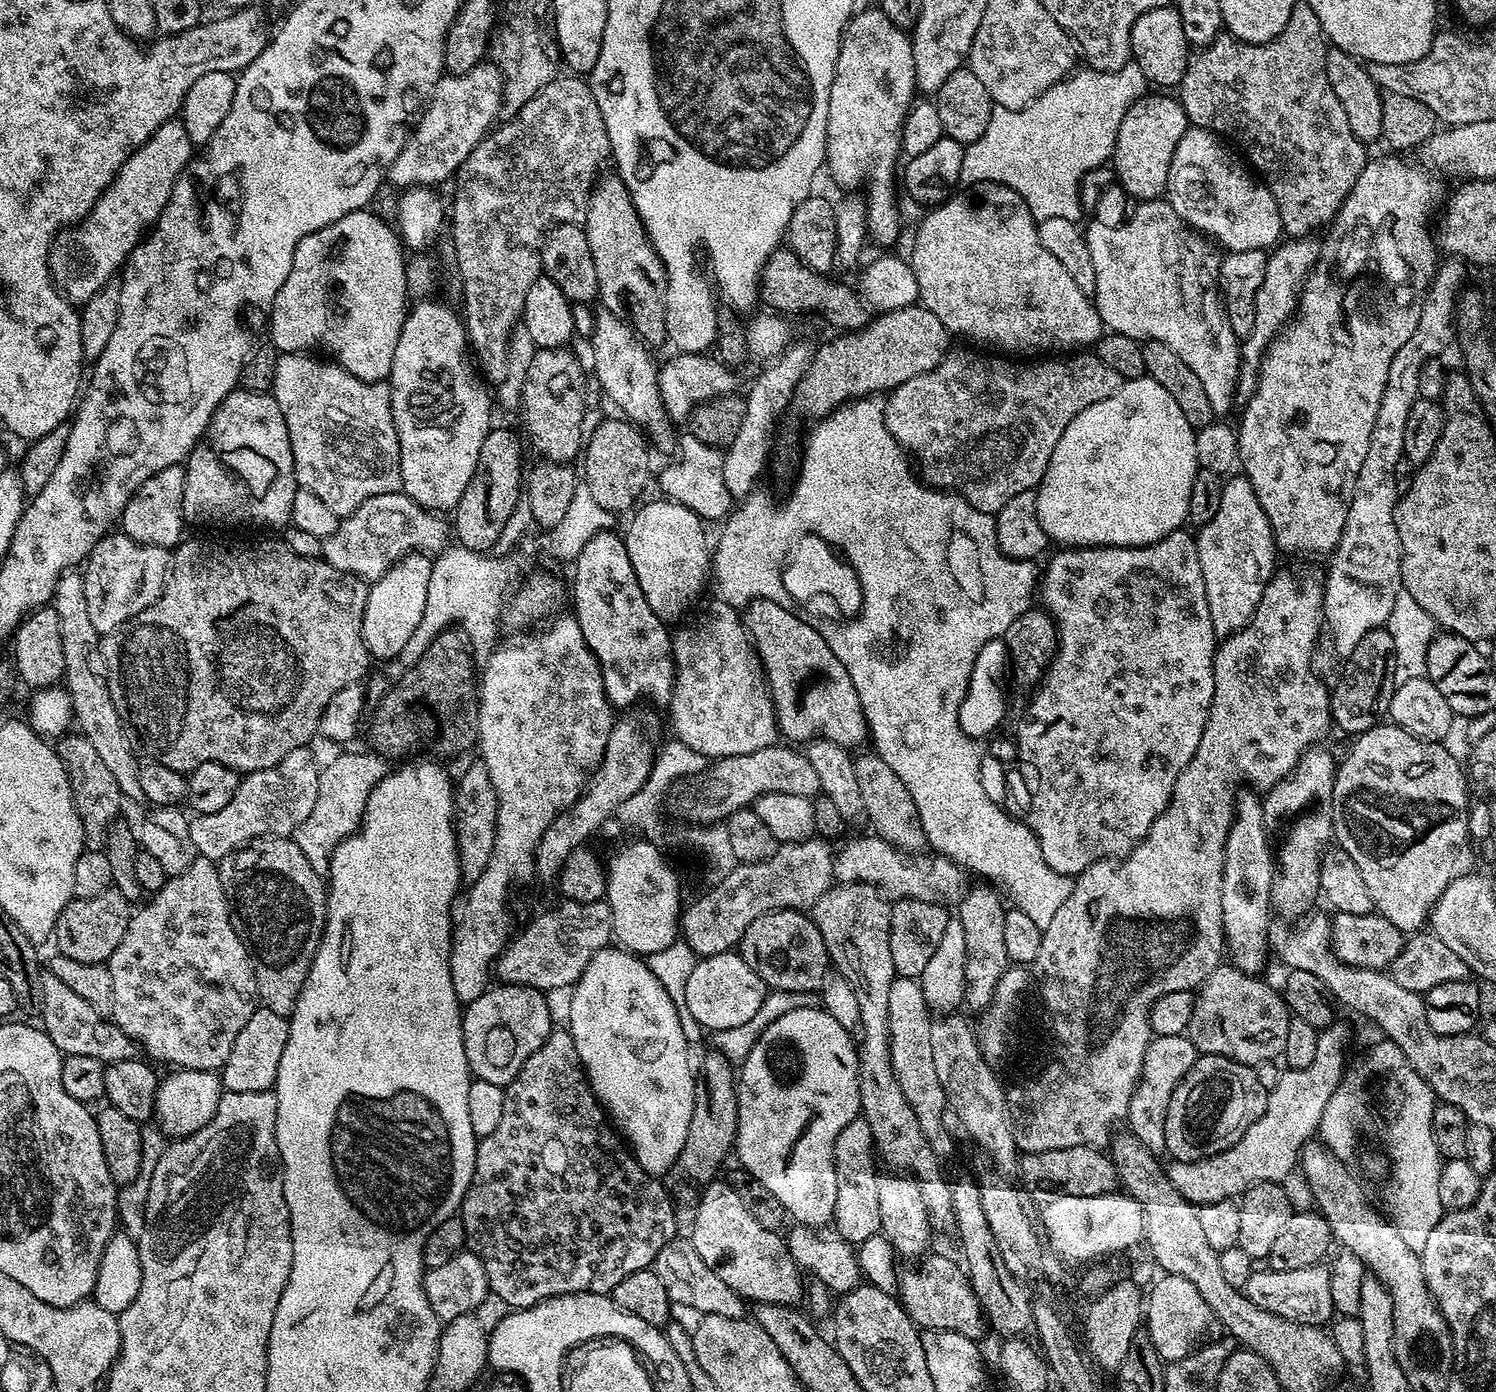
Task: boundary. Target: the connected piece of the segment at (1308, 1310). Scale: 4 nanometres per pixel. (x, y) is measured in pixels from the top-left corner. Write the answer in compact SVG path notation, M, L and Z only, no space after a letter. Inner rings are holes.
M1315 1264L1306 1270L1263 1271L1253 1271L1242 1289L1254 1306L1260 1306L1262 1310L1287 1320L1297 1320L1300 1324L1324 1326L1333 1319L1332 1274L1327 1267Z

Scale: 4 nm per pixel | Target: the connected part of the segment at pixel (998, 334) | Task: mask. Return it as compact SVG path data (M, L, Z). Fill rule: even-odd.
M977 184L969 192L972 192L969 196L953 194L943 204L933 207L929 211L932 213L921 222L920 229L916 232L910 263L914 278L918 280L919 303L926 310L930 310L930 314L934 314L934 318L938 318L938 322L942 322L942 326L946 326L946 330L953 337L961 336L964 340L973 340L976 343L973 345L996 354L1007 354L1012 358L1040 358L1045 354L1072 354L1077 350L1091 349L1105 331L1104 323L1100 320L1095 303L1089 296L1082 294L1082 290L1078 290L1078 282L1070 278L1068 271L1062 267L1062 262L1058 262L1058 258L1054 258L1054 254L1050 254L1050 250L1042 246L1036 229L1038 221L1030 214L1026 202L1022 202L1020 195L1010 190L1010 186L1001 184Z

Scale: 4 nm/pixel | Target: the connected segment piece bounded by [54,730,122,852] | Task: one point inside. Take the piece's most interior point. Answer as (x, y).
(97, 798)

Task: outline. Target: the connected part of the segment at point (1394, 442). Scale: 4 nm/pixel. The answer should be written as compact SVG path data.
M1448 258L1437 267L1432 276L1432 284L1428 287L1426 298L1422 302L1422 314L1418 317L1418 327L1414 334L1394 354L1394 362L1390 362L1390 374L1386 377L1386 390L1382 390L1382 406L1378 406L1378 418L1374 418L1374 431L1370 434L1370 446L1366 449L1366 458L1362 462L1362 470L1358 470L1358 482L1354 482L1354 494L1350 502L1350 510L1346 514L1346 526L1342 526L1342 538L1336 551L1331 553L1328 564L1328 577L1323 577L1324 586L1324 628L1326 636L1332 639L1332 648L1347 658L1370 634L1370 630L1387 625L1390 610L1394 610L1394 598L1402 590L1400 583L1400 539L1396 525L1396 471L1398 462L1404 459L1402 437L1406 435L1406 417L1410 415L1410 406L1420 399L1418 394L1418 373L1428 360L1443 357L1444 351L1454 344L1456 334L1456 300L1465 287L1464 279L1468 276L1469 265L1459 258Z

